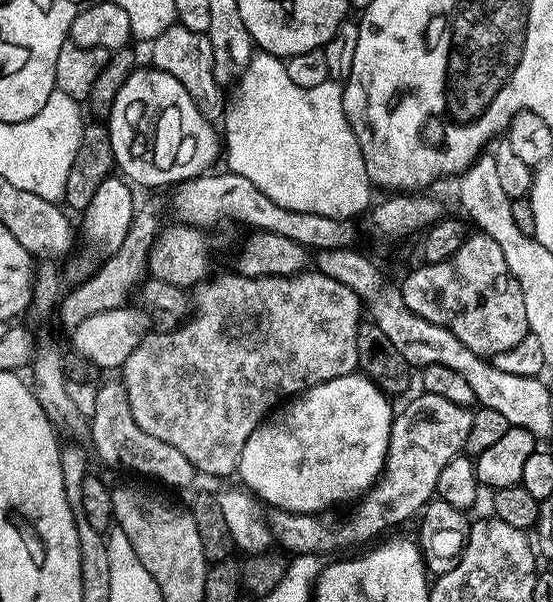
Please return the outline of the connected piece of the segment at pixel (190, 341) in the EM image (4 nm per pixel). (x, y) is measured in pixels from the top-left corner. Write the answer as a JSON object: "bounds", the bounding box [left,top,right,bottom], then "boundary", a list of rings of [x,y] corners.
{"bounds":[122,271,362,477],"boundary":[[[235,271],[209,276],[194,289],[194,312],[180,328],[169,333],[149,332],[141,339],[138,347],[126,359],[122,367],[122,380],[126,387],[130,411],[134,415],[134,423],[146,431],[146,435],[154,435],[154,439],[162,439],[162,443],[170,443],[170,447],[178,447],[186,459],[196,469],[197,474],[209,473],[212,477],[228,477],[240,468],[242,447],[246,447],[246,439],[285,399],[291,399],[306,389],[326,383],[330,379],[338,379],[342,375],[350,375],[358,369],[358,327],[362,320],[362,302],[360,296],[346,283],[338,283],[338,279],[330,279],[319,271],[305,271],[287,277],[248,278]]]}

